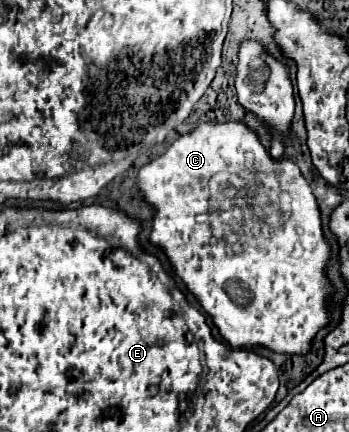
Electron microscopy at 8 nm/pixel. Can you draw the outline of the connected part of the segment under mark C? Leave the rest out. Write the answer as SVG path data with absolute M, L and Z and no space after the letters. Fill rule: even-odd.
M238 122L202 124L194 132L178 138L174 142L174 146L170 146L166 150L166 154L162 154L160 158L142 166L138 172L136 186L140 188L144 198L150 204L154 204L154 208L156 208L156 216L154 216L152 232L150 232L150 242L164 250L164 254L168 256L168 260L174 268L174 274L186 284L186 288L198 298L202 308L212 316L222 338L230 346L246 348L246 346L262 344L274 352L284 352L284 354L306 354L310 350L310 344L312 344L316 332L328 324L326 300L332 296L332 288L324 276L324 268L326 268L326 262L330 258L330 246L322 234L322 222L320 222L320 210L318 210L316 198L314 198L308 182L302 178L298 166L292 160L286 160L286 158L272 160L270 154L264 150L264 146L258 142L256 134L252 130L248 130L244 124L238 124Z

